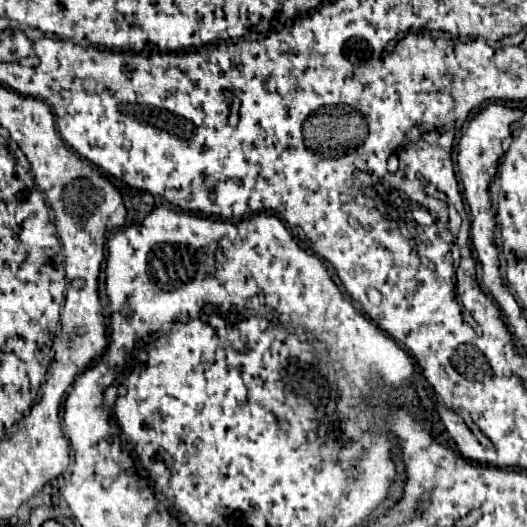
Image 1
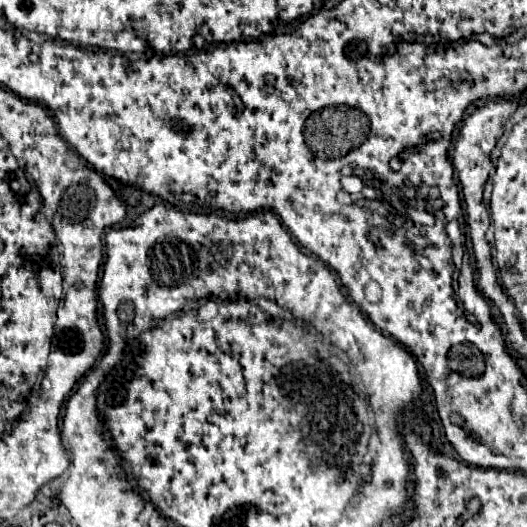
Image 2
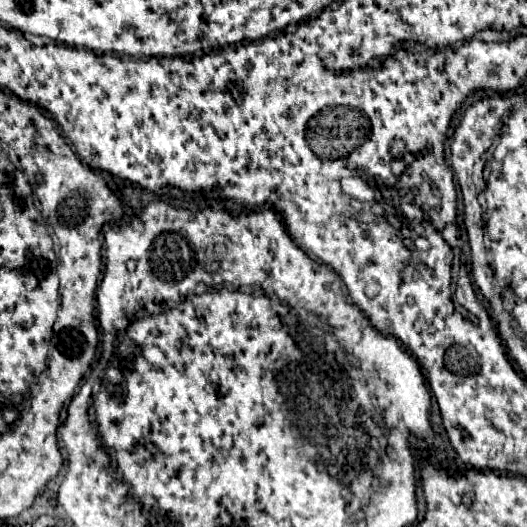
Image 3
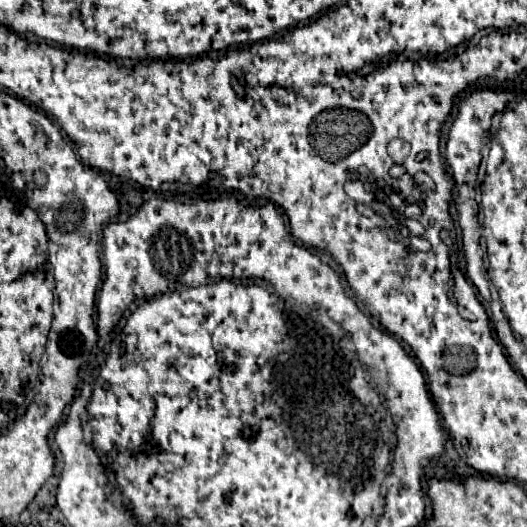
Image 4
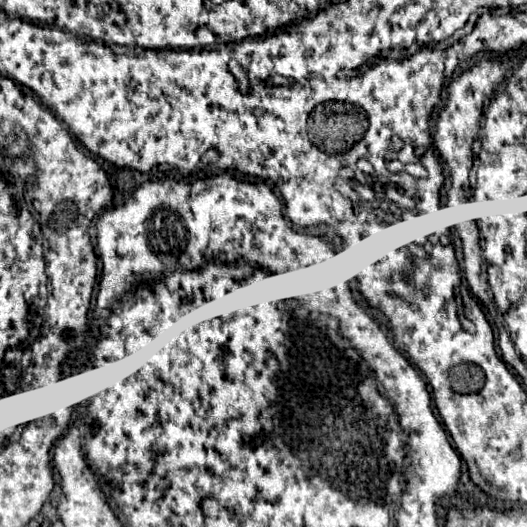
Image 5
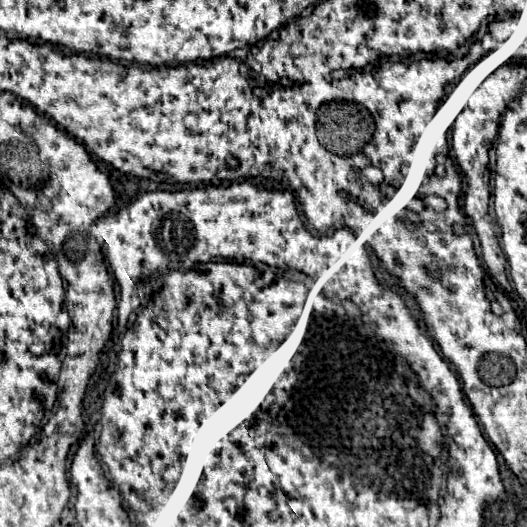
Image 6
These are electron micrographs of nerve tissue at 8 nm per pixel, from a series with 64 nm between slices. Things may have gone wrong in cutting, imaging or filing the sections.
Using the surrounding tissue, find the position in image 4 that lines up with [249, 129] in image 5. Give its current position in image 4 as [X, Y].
[254, 141]

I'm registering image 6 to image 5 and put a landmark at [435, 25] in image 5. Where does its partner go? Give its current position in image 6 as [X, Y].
[443, 29]

